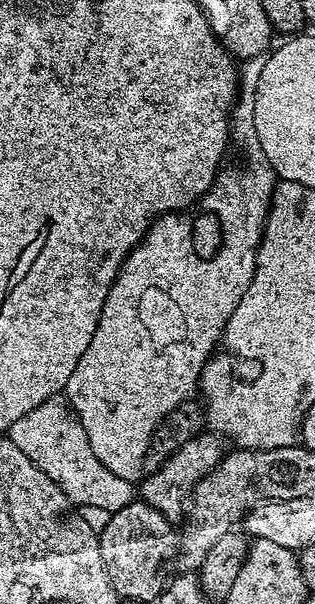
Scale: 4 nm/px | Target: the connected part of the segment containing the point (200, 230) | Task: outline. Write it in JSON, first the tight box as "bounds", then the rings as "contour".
{"bounds":[63,57,278,484],"contour":[[[263,57],[245,58],[238,66],[238,97],[230,115],[230,138],[235,149],[237,146],[245,154],[240,170],[224,168],[216,175],[215,184],[198,203],[205,214],[191,218],[191,213],[173,212],[153,217],[143,240],[122,264],[120,275],[106,296],[106,304],[102,304],[102,316],[98,328],[94,328],[94,337],[86,352],[82,352],[74,376],[64,385],[63,393],[68,395],[82,428],[86,428],[86,440],[90,440],[94,456],[98,456],[114,476],[122,476],[122,480],[133,484],[145,477],[144,458],[160,421],[197,393],[202,368],[219,347],[220,336],[234,308],[238,308],[238,300],[242,300],[242,292],[246,292],[256,267],[256,250],[278,181],[263,156],[252,123],[254,92],[264,61]]]}

